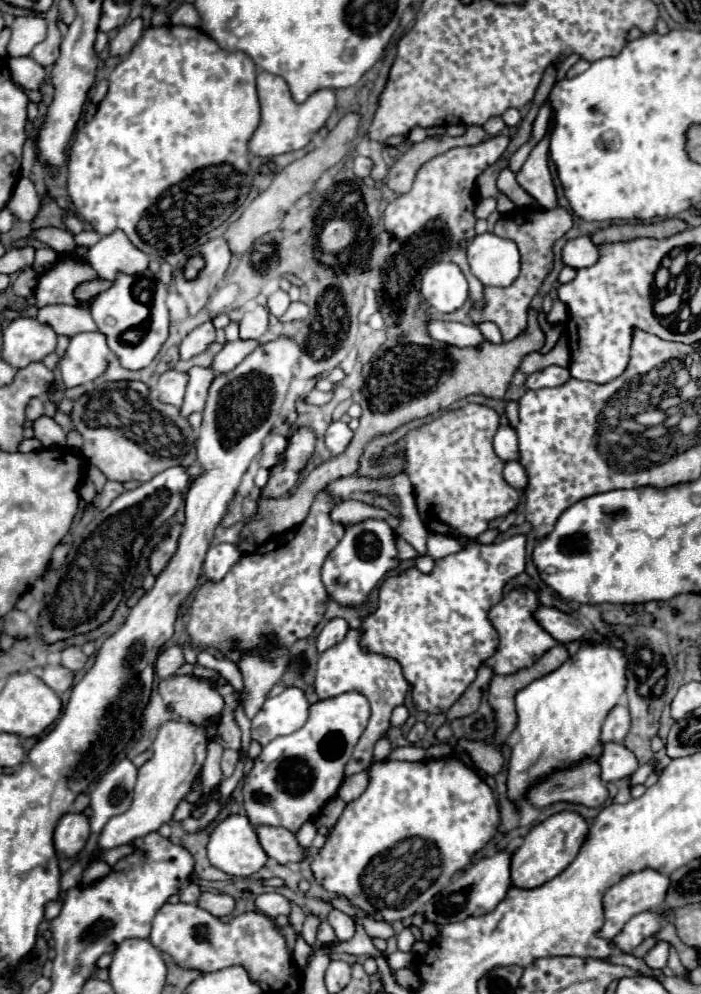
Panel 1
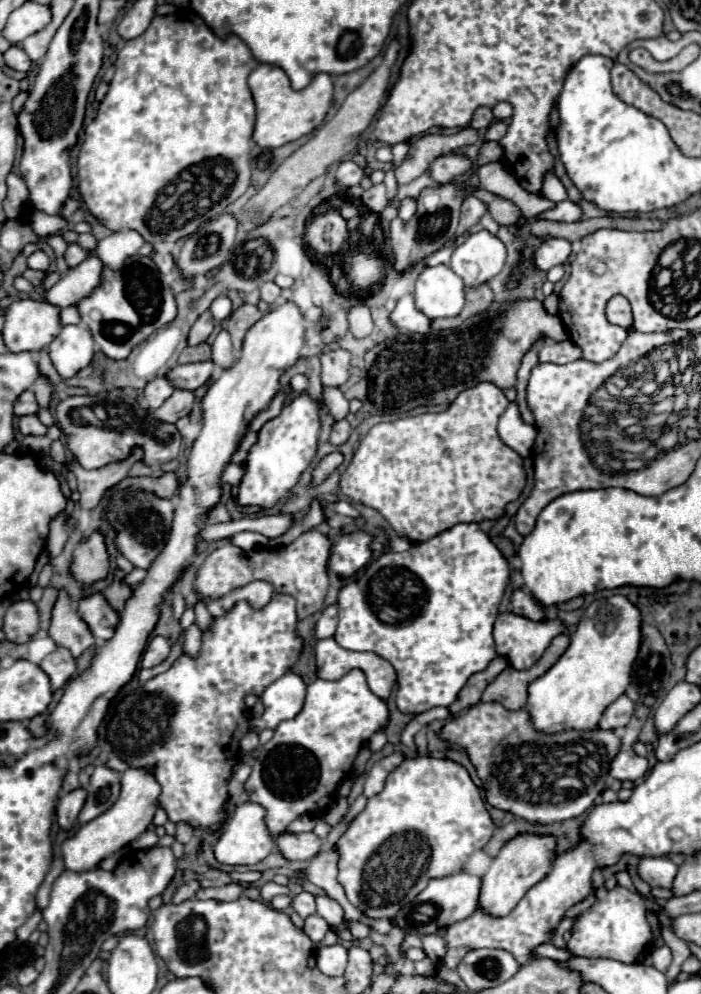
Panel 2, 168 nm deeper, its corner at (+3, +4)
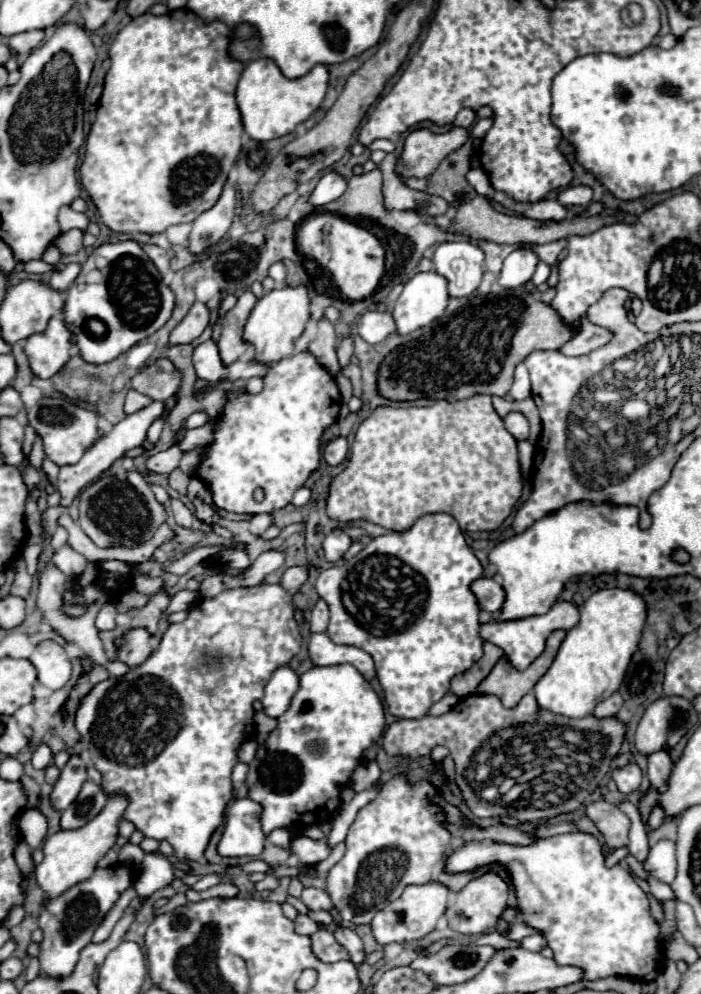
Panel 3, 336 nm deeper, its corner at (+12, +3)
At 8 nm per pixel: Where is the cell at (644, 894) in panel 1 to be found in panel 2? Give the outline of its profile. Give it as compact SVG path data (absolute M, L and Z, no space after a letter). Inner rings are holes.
M645 857L637 865L637 871L651 887L669 889L677 875L677 865L669 857Z

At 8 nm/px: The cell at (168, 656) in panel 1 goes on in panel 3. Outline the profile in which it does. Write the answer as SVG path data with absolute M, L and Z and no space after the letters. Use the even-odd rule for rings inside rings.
M136 628L136 630L126 632L122 638L118 638L118 644L120 644L118 658L124 664L128 664L130 668L144 664L144 660L148 660L148 656L154 652L150 638L152 638L150 632L144 628Z

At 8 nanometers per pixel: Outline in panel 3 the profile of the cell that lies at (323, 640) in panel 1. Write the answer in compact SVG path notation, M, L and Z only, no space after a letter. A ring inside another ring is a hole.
M318 600L310 614L310 630L326 632L326 628L328 628L328 604L324 600Z

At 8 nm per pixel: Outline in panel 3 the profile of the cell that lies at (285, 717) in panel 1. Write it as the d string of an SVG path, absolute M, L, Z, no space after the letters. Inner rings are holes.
M288 666L278 668L264 688L264 698L262 698L264 714L270 718L280 718L288 710L288 704L292 702L296 690L298 690L296 672L290 670Z

